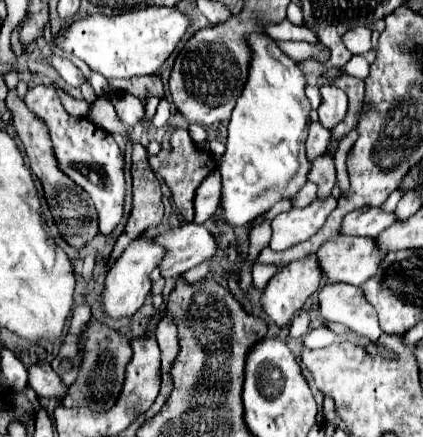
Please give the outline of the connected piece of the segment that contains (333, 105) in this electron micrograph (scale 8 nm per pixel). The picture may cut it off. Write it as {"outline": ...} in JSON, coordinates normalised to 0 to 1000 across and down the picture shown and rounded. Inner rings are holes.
{"outline":[[[766,195],[757,204],[761,217],[761,240],[752,249],[757,263],[757,281],[780,295],[790,291],[790,281],[804,281],[823,254],[823,222],[809,204],[799,204],[794,195]]]}

